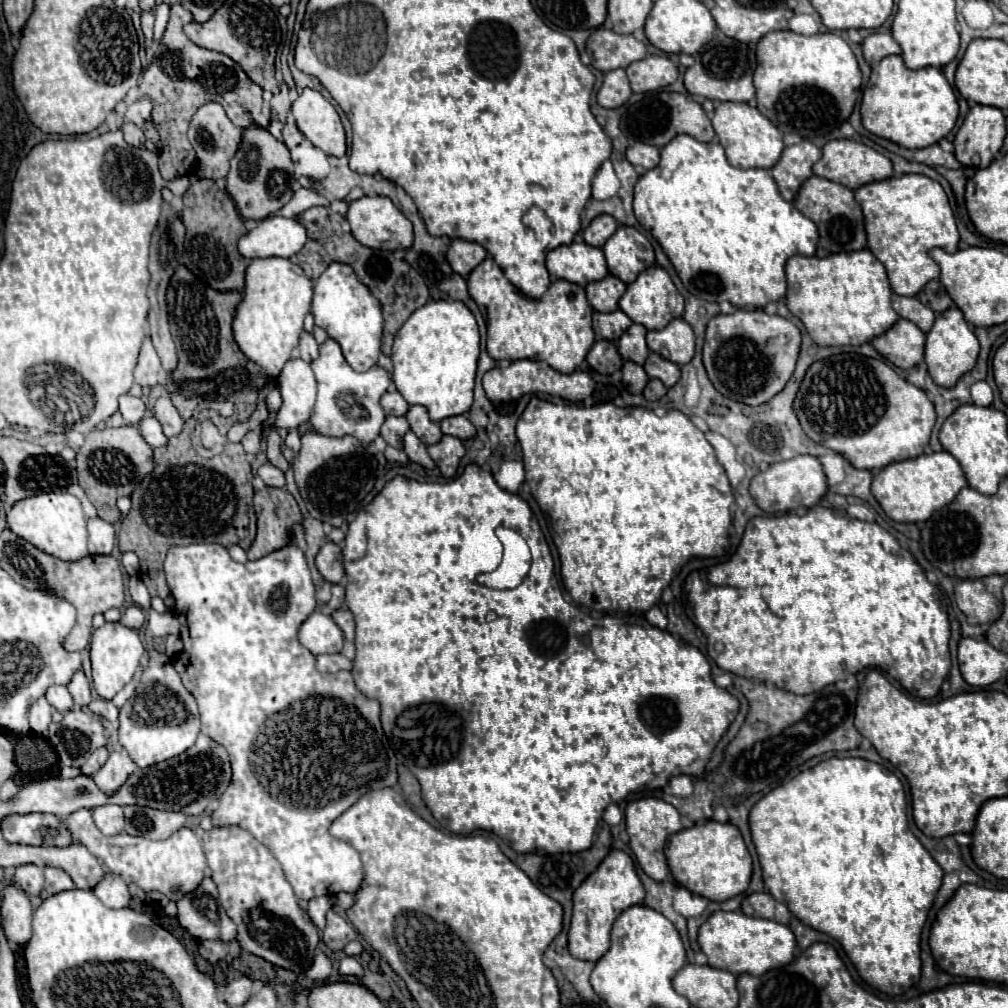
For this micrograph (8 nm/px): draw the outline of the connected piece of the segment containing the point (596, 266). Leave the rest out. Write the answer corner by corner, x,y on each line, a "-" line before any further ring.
570,243
552,249
546,257
546,267
552,277
566,279
582,287
608,275
608,265
602,249
586,243

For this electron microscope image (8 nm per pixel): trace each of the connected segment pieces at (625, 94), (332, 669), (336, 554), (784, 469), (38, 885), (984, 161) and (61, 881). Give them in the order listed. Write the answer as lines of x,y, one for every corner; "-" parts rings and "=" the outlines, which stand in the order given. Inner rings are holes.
614,69
604,75
604,83
596,95
598,105
604,109
616,109
622,107
632,95
628,77
624,69
=
318,655
316,669
322,673
336,673
336,671
352,671
352,661
344,655
=
328,541
320,547
320,553
316,555
316,567
322,573
322,577
330,583
342,583
344,581
344,567
342,567
342,549
=
798,455
790,461
780,461
770,465
764,473
758,473
750,483
750,495
764,512
771,512
776,507
775,514
794,511
800,507
814,507
820,503
820,499
826,495
828,483
826,475
822,471
822,465
812,455
=
22,865
16,867
14,871
14,881
28,893
28,895
38,895
44,887
44,877
42,877
42,867
38,865
=
974,105
954,139
956,159
964,167
984,169
1000,151
1006,137
1006,121
1000,109
=
44,867
44,877
46,877
46,893
48,895
56,895
60,891
66,891
66,889
74,889
74,883
72,879
68,877
68,873
64,873
62,869
56,869
56,867

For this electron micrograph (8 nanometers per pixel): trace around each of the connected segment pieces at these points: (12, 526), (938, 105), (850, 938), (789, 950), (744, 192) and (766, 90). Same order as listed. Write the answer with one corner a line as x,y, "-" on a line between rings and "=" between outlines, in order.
50,491
18,501
8,511
8,529
18,537
30,541
38,549
62,559
62,561
78,561
88,555
88,529
86,515
78,497
67,491
=
890,55
872,69
860,113
862,123
870,133
906,149
922,149
938,143
954,129
958,119
958,101
942,69
926,67
912,71
904,65
900,55
=
830,757
830,759
822,761
822,763
818,763
816,767
802,771
800,775
796,775
788,783
776,787
768,795
764,795
750,811
750,829
752,829
752,841
756,845
756,853
760,857
762,873
764,873
764,885
766,885
766,889
770,891
770,895
776,901
782,901
804,925
838,939
840,945
844,947
846,955
850,957
850,961
858,969
860,977
870,987
878,989
882,993
888,993
888,995
902,995
912,985
918,983
920,973
922,973
920,937
922,937
922,929
924,929
926,919
928,919
928,911
930,911
930,907
932,907
932,903
936,899
936,893
938,893
940,885
942,885
944,871
932,859
932,855
924,849
924,845
908,829
904,785
890,769
886,769
886,767
878,765
878,763
866,761
866,759
858,759
858,757
844,757
844,759
=
716,911
698,931
698,943
708,957
708,965
716,969
726,969
734,975
750,973
762,975
770,969
788,965
794,959
796,937
788,925
766,921
758,917
748,917
742,911
=
678,135
674,137
674,141
670,141
666,147
662,147
660,151
660,163
658,167
646,171
636,187
634,187
634,213
636,219
640,221
640,225
644,229
648,229
652,233
652,237
662,245
664,253
668,255
668,259
672,261
674,269
678,271
684,287
698,299
704,301
714,301
714,303
722,303
722,301
730,301
736,307
764,307
770,301
780,301
786,297
786,273
784,273
784,265
792,255
814,255
816,245
818,245
818,229
814,225
814,221
810,221
808,217
804,217
792,203
784,201
784,197
778,193
778,185
774,185
774,177
770,177
768,169
736,169
728,163
726,159
726,151
720,143
712,141
712,143
700,143
688,135
=
770,31
758,41
756,59
758,67
754,71
754,87
758,109
764,117
768,117
782,133
798,133
804,139
832,141
840,137
840,125
850,117
858,99
858,89
862,85
858,61
842,37
834,33
818,33
806,37
794,31

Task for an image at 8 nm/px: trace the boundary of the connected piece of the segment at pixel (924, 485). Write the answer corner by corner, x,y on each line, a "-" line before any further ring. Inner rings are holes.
924,453
916,459
896,461
884,467
872,481
872,495
884,509
884,513
900,523
920,523
930,517
930,513
942,509
942,505
950,505
966,483
966,475
960,463
948,453

